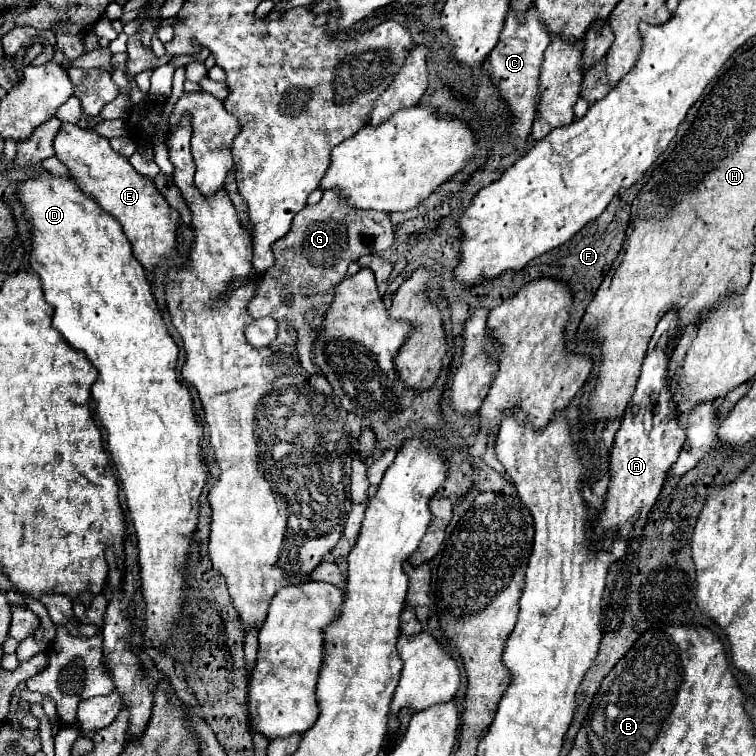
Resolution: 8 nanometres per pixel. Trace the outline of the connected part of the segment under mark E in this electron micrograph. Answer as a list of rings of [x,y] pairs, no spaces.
[[[61,123],[53,147],[57,159],[67,167],[67,175],[89,197],[93,197],[105,213],[113,215],[121,223],[127,239],[133,245],[133,255],[147,271],[153,271],[157,263],[167,261],[175,255],[177,219],[171,217],[169,203],[151,179],[137,173],[127,161],[127,157],[113,151],[109,139],[89,129],[81,129],[73,123]]]

